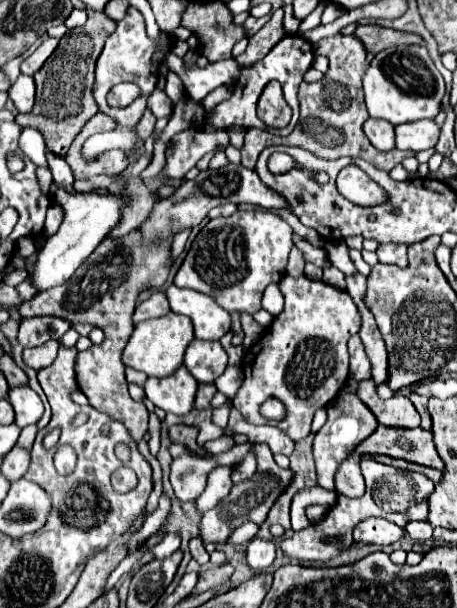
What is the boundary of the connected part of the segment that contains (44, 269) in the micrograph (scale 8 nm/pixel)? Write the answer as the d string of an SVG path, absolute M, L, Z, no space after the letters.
M54 184L50 188L50 194L52 194L54 202L64 208L64 222L60 224L56 234L48 236L46 244L38 252L38 258L34 262L34 270L30 272L30 282L36 288L36 292L50 290L50 288L60 286L70 280L70 276L76 272L76 268L96 250L96 246L104 240L104 236L118 222L120 208L126 200L126 198L116 198L112 194L106 194L106 196L68 194L64 190L58 190Z

